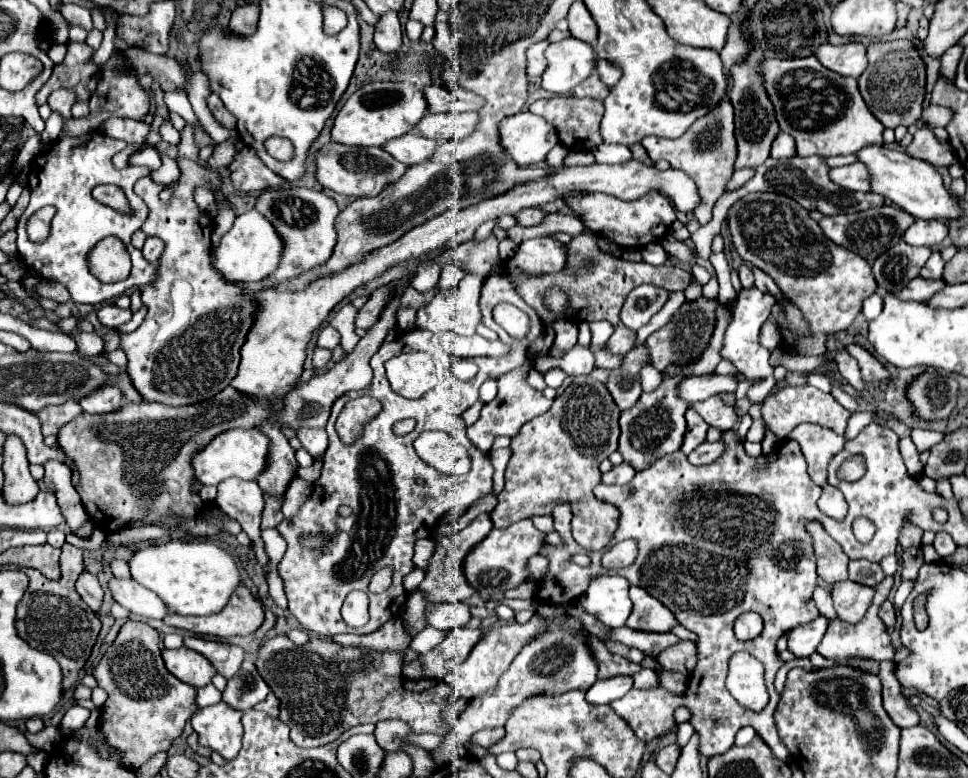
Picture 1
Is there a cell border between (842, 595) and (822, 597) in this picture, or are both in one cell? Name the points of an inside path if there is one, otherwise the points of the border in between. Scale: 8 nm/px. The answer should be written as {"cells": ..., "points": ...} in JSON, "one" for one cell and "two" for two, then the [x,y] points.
{"cells":"two","points":[[831,591],[832,600],[834,601],[834,608],[838,613],[838,617]]}

